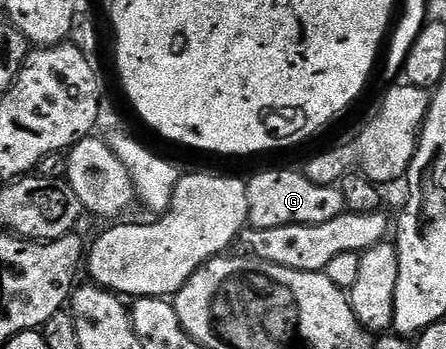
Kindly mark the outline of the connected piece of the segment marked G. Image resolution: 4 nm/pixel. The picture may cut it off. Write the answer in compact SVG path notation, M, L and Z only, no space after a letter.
M301 169L262 170L246 182L249 225L260 228L284 228L284 224L324 224L347 213L346 201L337 185L314 184Z

